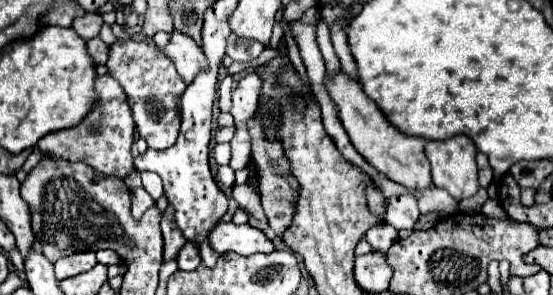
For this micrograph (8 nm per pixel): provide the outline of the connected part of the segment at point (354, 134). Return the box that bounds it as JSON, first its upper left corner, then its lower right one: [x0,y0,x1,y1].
[325,71,431,189]

